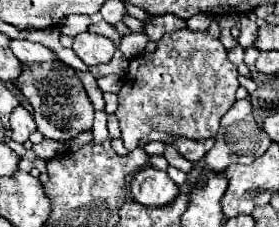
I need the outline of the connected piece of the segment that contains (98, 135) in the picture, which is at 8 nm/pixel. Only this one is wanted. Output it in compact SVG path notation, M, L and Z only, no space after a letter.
M95 111L95 123L93 123L93 145L99 145L103 143L107 137L109 137L109 131L107 131L107 113L105 111Z

